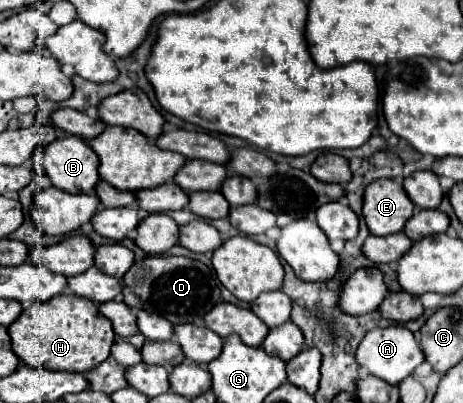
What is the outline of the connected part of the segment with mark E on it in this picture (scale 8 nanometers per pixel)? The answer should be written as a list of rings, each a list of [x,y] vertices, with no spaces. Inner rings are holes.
[[[376,179],[366,187],[362,215],[372,235],[400,233],[412,217],[414,203],[394,179]]]

